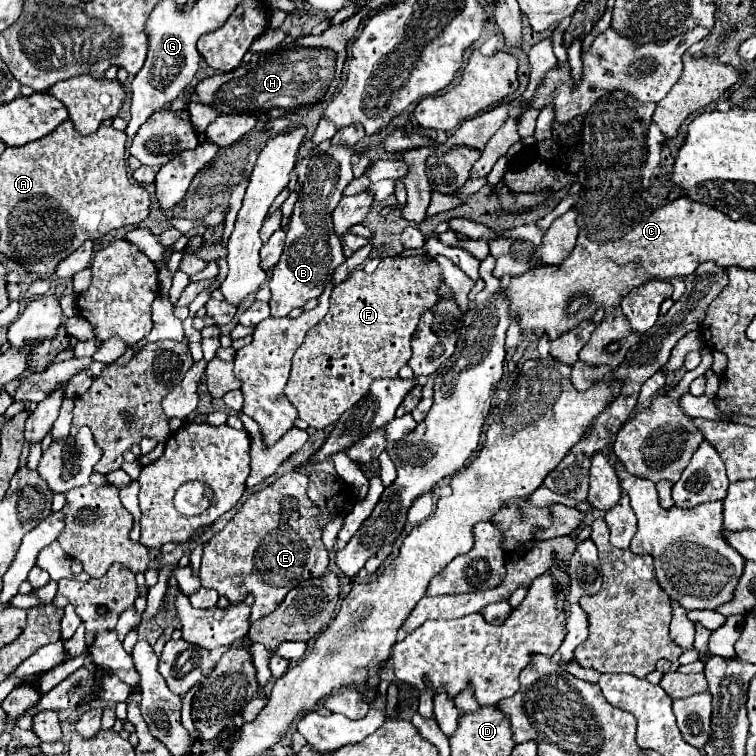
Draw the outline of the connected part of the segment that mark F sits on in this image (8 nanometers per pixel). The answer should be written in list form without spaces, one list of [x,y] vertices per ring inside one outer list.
[[[421,256],[383,257],[371,275],[363,269],[355,269],[347,281],[333,287],[329,313],[307,333],[303,345],[293,355],[291,375],[285,385],[285,395],[297,407],[299,419],[315,429],[325,429],[335,423],[343,411],[361,401],[369,393],[373,381],[397,377],[399,369],[411,357],[409,339],[421,315],[439,299],[441,271],[435,271],[435,267],[435,261],[427,261]]]

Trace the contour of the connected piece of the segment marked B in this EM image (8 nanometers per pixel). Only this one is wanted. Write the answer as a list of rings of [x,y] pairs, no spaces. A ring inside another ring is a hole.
[[[323,141],[319,147],[313,149],[313,153],[309,153],[295,167],[299,175],[299,183],[297,183],[299,201],[295,203],[289,221],[283,255],[279,263],[273,267],[269,277],[269,289],[271,289],[269,305],[273,317],[285,317],[289,315],[291,309],[303,307],[309,299],[317,299],[323,293],[325,285],[331,281],[335,267],[345,261],[343,241],[333,231],[331,213],[341,201],[343,189],[353,179],[351,155],[353,155],[351,147]]]

